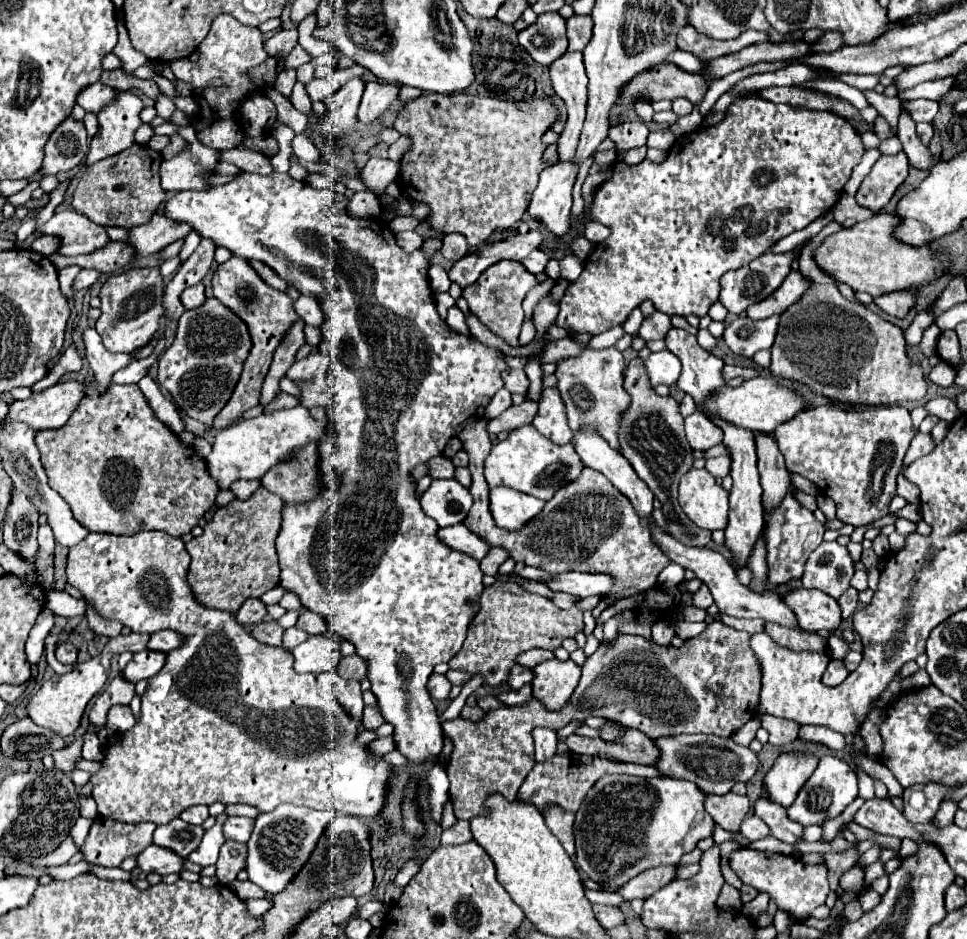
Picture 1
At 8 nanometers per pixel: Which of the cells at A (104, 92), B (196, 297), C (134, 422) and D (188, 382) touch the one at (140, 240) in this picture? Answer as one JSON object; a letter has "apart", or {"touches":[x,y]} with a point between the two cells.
{"A":"apart","B":"apart","C":"apart","D":"apart"}

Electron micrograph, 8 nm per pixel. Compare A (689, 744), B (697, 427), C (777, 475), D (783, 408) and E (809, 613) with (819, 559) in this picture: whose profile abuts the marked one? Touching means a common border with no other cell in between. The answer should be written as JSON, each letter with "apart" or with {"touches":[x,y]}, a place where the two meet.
{"A":"apart","B":"apart","C":"apart","D":"apart","E":{"touches":[821,591]}}

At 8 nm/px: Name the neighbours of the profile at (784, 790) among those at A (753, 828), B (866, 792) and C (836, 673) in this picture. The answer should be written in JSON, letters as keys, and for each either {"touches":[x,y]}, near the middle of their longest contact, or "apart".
{"A":"apart","B":"apart","C":"apart"}

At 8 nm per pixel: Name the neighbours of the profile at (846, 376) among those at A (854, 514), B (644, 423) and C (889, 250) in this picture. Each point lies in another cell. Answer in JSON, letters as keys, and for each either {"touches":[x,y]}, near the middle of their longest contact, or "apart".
{"A":{"touches":[886,404]},"B":"apart","C":{"touches":[819,245]}}

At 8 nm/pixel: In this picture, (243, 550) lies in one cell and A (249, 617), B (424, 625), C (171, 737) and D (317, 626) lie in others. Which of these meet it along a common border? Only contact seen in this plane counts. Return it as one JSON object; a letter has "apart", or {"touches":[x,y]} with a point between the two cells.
{"A":{"touches":[245,600]},"B":{"touches":[275,545]},"C":{"touches":[191,587]},"D":"apart"}

